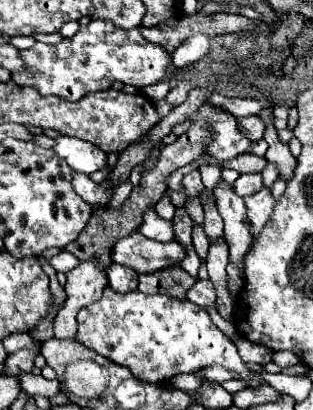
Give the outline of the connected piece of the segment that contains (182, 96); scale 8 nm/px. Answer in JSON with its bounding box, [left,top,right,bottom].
[166,80,190,106]

